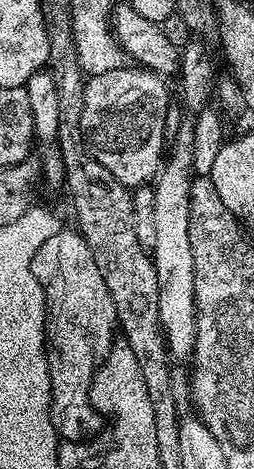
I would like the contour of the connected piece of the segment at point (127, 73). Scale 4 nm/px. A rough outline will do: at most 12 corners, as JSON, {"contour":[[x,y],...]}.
{"contour":[[162,77],[85,80],[81,142],[130,189],[160,170]]}

